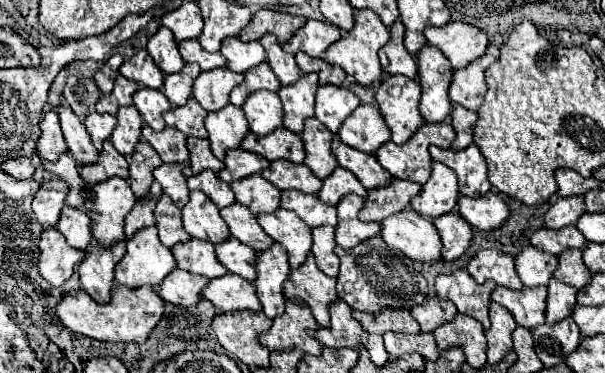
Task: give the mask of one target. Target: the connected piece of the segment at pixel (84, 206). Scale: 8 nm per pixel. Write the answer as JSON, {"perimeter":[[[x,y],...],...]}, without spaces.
{"perimeter":[[[62,154],[58,158],[58,162],[44,162],[44,168],[50,170],[52,174],[56,174],[60,180],[68,182],[70,184],[70,192],[66,196],[66,204],[72,206],[72,208],[78,208],[82,210],[84,214],[88,214],[88,218],[92,220],[92,236],[102,244],[102,246],[110,246],[114,242],[120,242],[120,240],[126,240],[124,236],[124,216],[130,212],[132,204],[136,202],[136,196],[134,192],[130,190],[130,184],[124,180],[124,178],[118,178],[118,176],[112,176],[104,182],[98,182],[98,184],[86,184],[82,180],[82,176],[78,174],[78,166],[76,166],[76,160],[68,154]]]}

